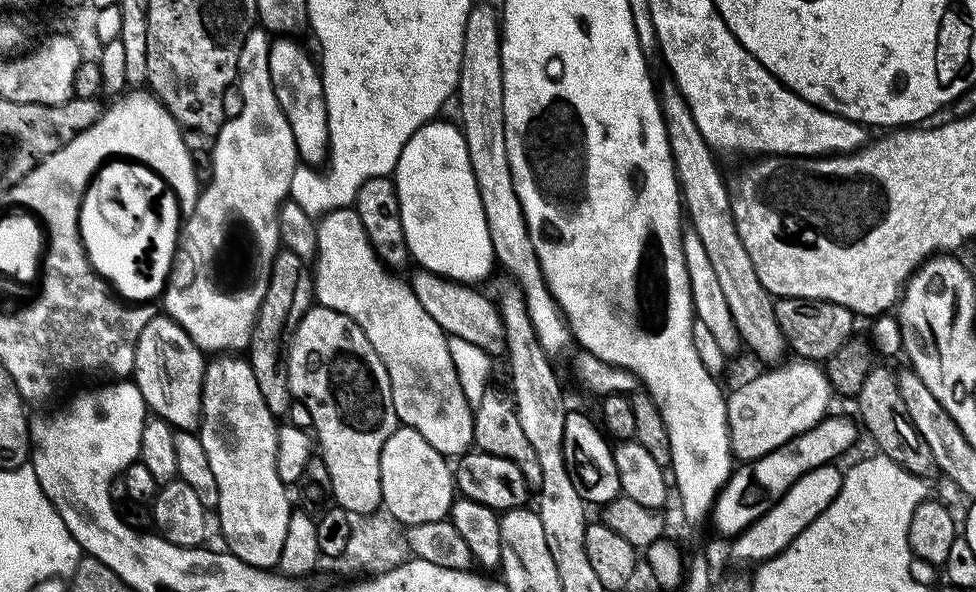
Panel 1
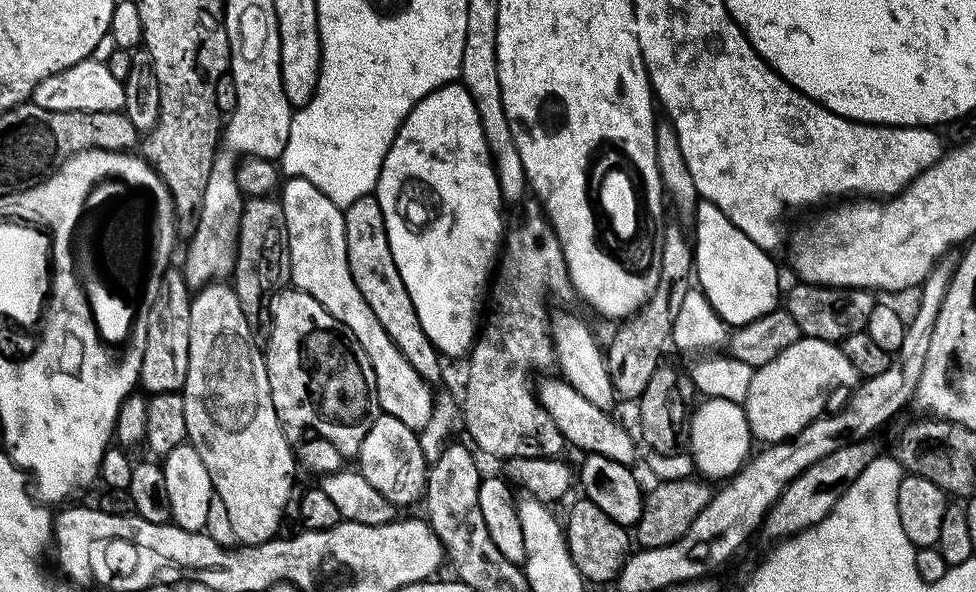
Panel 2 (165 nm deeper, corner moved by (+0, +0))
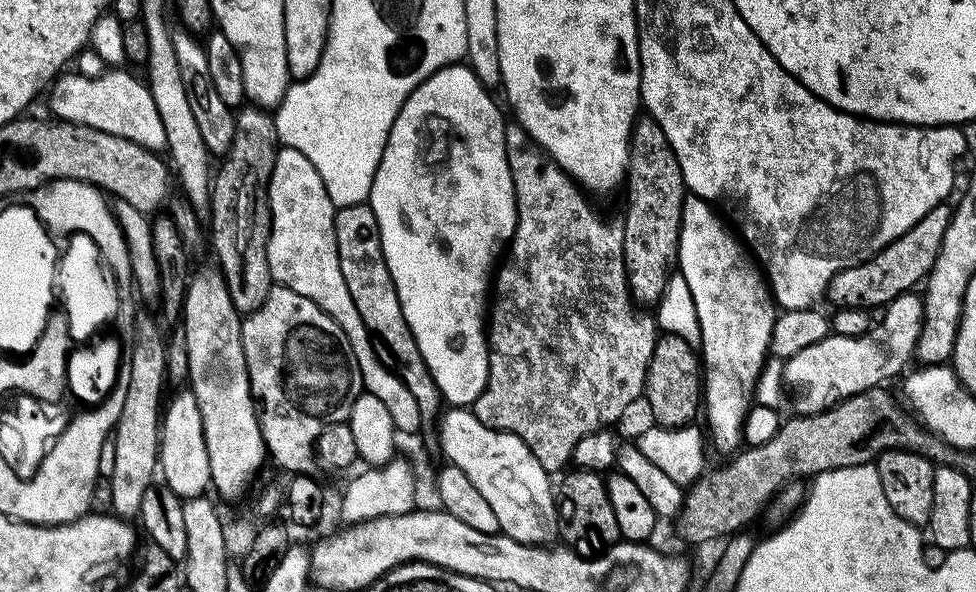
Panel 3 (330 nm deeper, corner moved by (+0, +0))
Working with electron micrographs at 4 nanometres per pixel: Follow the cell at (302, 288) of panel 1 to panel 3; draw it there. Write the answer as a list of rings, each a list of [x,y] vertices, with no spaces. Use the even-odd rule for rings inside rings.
[[[244,106],[235,113],[233,142],[227,155],[223,157],[224,165],[215,169],[211,177],[212,202],[212,248],[216,251],[215,263],[218,271],[224,276],[230,298],[236,311],[247,314],[258,310],[262,302],[266,302],[266,294],[274,287],[274,281],[268,265],[268,235],[272,229],[272,211],[268,208],[268,183],[274,170],[278,140],[276,121],[267,111],[258,106]]]

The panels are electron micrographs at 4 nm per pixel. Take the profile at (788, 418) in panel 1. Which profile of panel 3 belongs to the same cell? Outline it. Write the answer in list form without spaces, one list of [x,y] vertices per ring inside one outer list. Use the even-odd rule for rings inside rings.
[[[905,294],[899,296],[883,309],[880,324],[873,323],[864,336],[837,336],[829,334],[824,340],[810,345],[804,350],[799,350],[792,357],[784,360],[783,387],[800,404],[805,404],[809,413],[823,412],[825,408],[839,404],[840,401],[865,392],[868,388],[883,385],[884,380],[896,376],[911,361],[916,349],[916,342],[920,336],[920,323],[924,320],[924,305],[921,297],[916,294]]]

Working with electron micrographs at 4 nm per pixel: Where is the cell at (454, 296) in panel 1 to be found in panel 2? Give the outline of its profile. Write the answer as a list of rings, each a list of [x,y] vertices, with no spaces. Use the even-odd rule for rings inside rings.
[[[550,378],[536,388],[537,400],[547,419],[552,421],[555,431],[582,452],[602,456],[615,464],[630,466],[636,456],[636,450],[629,434],[620,428],[608,415],[605,409],[594,406],[578,394],[562,378]]]

